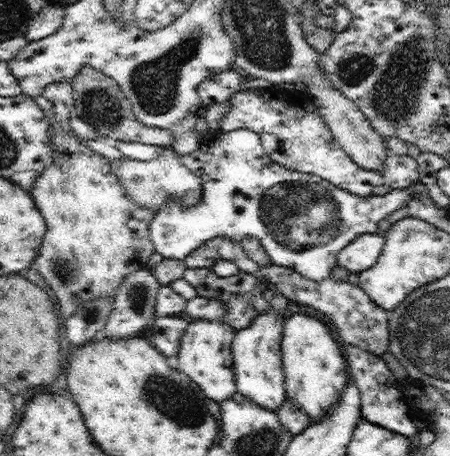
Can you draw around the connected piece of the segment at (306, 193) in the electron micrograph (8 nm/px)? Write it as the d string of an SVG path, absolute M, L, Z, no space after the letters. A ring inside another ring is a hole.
M236 129L233 131L223 132L217 130L213 132L211 136L205 137L204 141L193 153L181 156L185 167L191 169L191 171L201 178L201 199L199 203L193 205L193 207L183 207L179 201L173 201L173 197L167 199L167 203L155 214L155 218L151 220L151 225L149 226L149 235L151 241L155 247L155 252L160 253L164 258L175 258L184 260L191 251L197 249L203 242L209 239L217 237L227 237L233 241L240 242L245 238L245 236L253 236L259 239L261 245L265 248L267 255L269 255L271 261L274 264L290 267L292 270L298 271L301 275L311 279L312 281L324 281L332 277L331 272L336 266L336 259L339 251L346 248L351 241L357 236L361 236L366 233L379 232L379 223L383 218L386 218L393 211L397 211L403 203L407 203L411 197L413 197L413 185L407 186L406 188L391 188L388 192L383 195L376 195L373 193L371 196L359 196L351 194L351 192L345 191L342 187L337 187L327 180L320 178L319 176L313 174L306 174L302 171L291 170L285 166L279 165L273 161L270 161L269 156L265 153L264 147L262 146L261 139L255 131L249 129Z

